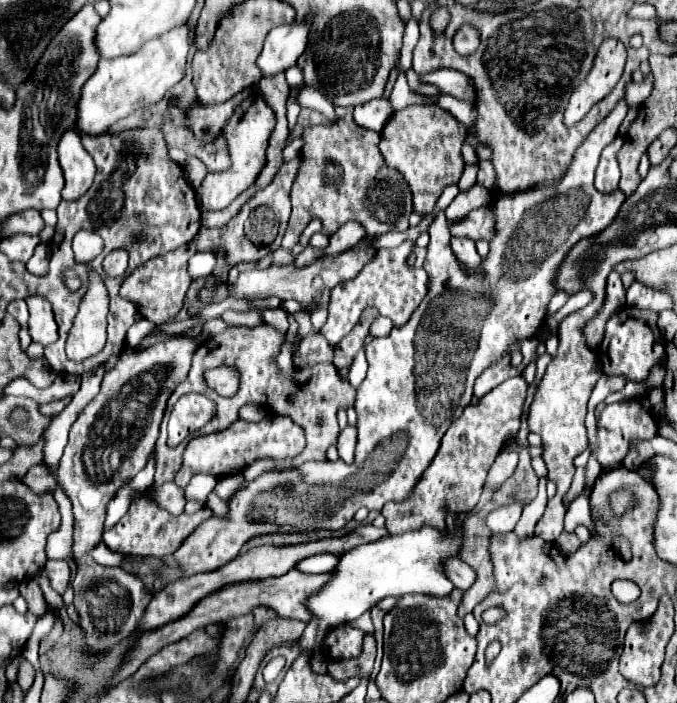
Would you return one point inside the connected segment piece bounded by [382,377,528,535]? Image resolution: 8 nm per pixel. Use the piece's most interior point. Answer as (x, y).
(454, 479)

